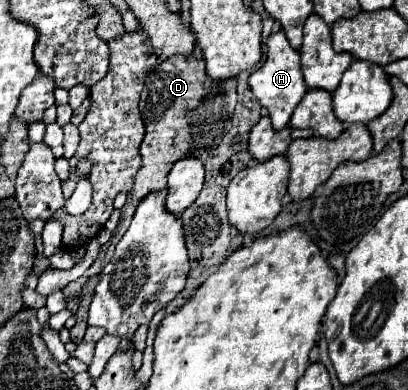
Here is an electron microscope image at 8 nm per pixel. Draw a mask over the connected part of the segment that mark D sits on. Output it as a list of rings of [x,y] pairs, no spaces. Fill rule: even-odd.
[[[172,57],[168,61],[162,61],[154,67],[154,71],[146,77],[142,99],[140,99],[140,113],[146,127],[146,135],[140,143],[140,155],[142,155],[142,167],[136,173],[136,181],[132,191],[128,193],[126,205],[120,209],[122,217],[118,221],[118,227],[112,231],[112,239],[104,244],[98,258],[84,277],[72,281],[64,293],[66,293],[66,309],[72,313],[72,317],[78,315],[80,307],[80,289],[88,279],[99,275],[104,267],[114,256],[114,245],[120,241],[124,231],[128,229],[132,215],[138,207],[138,203],[154,191],[166,189],[166,177],[172,169],[172,165],[184,157],[206,157],[210,149],[214,149],[220,141],[220,135],[226,135],[232,127],[232,113],[236,107],[236,83],[228,81],[212,81],[204,73],[204,61],[192,57]],[[234,85],[234,87],[228,87]],[[204,141],[204,143],[202,143]]]

